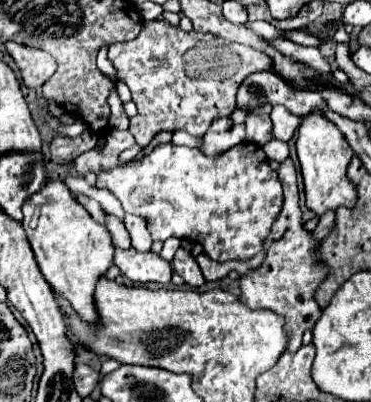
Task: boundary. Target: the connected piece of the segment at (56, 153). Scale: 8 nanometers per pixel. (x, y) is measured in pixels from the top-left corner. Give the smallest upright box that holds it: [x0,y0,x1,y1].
[49,129,97,163]

